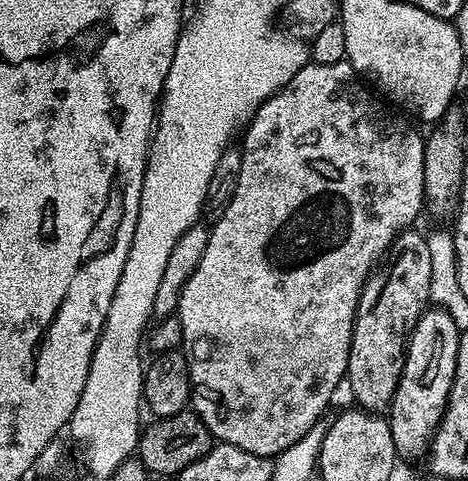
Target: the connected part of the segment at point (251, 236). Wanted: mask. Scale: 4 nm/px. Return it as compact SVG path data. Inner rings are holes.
M345 59L329 61L326 65L310 63L297 72L295 79L291 79L291 83L287 83L282 87L279 93L268 97L267 100L259 106L256 113L253 114L251 120L248 122L247 128L249 128L249 130L245 133L245 145L243 144L243 148L241 149L243 171L239 171L239 187L235 187L235 195L231 199L229 206L214 220L217 222L212 222L209 230L209 238L207 239L207 251L203 251L203 259L199 259L199 267L195 267L191 279L187 279L187 283L179 295L179 303L177 304L175 316L177 316L181 324L181 340L186 346L189 344L189 349L187 348L187 360L189 363L192 412L203 419L203 423L210 429L218 442L226 445L234 445L243 451L251 451L251 455L259 455L260 457L270 459L276 458L277 454L287 451L287 447L291 447L291 443L299 443L299 439L303 439L304 433L315 424L315 419L319 419L319 415L323 415L330 408L329 400L332 399L333 392L335 392L340 385L342 388L349 371L349 352L351 351L351 339L353 338L353 323L357 319L357 304L361 298L361 288L365 286L365 281L369 278L370 271L373 269L373 266L381 260L389 244L395 240L397 234L400 233L402 229L410 228L410 226L414 224L413 220L421 213L421 204L426 204L427 201L425 195L425 180L423 179L425 143L422 134L417 134L407 122L400 121L395 114L388 113L388 111L361 86L361 82L363 81L358 72L354 70L353 66Z

